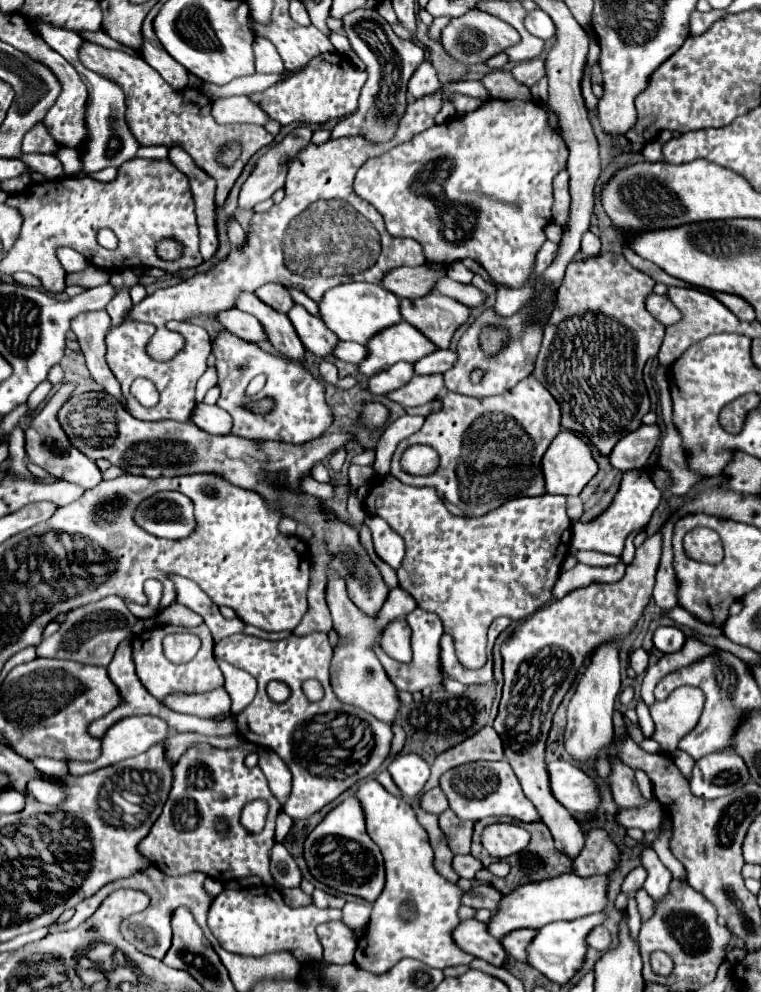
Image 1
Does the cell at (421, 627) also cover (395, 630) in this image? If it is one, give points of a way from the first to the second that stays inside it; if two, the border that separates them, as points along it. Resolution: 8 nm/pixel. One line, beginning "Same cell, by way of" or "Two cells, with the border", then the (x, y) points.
Two cells, with the border (376, 642), (389, 658), (399, 662), (412, 662), (411, 629), (406, 618)

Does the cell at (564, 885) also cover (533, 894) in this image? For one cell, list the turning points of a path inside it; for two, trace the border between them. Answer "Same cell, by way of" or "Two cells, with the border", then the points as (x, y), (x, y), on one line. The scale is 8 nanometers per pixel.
Same cell, by way of (548, 891)

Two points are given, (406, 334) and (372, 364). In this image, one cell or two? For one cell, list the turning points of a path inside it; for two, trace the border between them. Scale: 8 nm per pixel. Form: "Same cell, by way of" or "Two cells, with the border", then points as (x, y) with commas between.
Same cell, by way of (373, 364)

